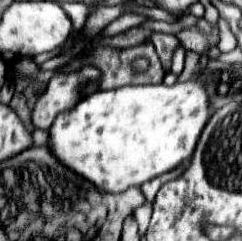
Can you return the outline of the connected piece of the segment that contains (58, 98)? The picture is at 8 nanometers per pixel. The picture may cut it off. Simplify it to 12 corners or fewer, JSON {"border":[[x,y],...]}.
{"border":[[95,67],[53,77],[33,109],[33,125],[49,129],[81,99],[79,85],[99,79]]}

